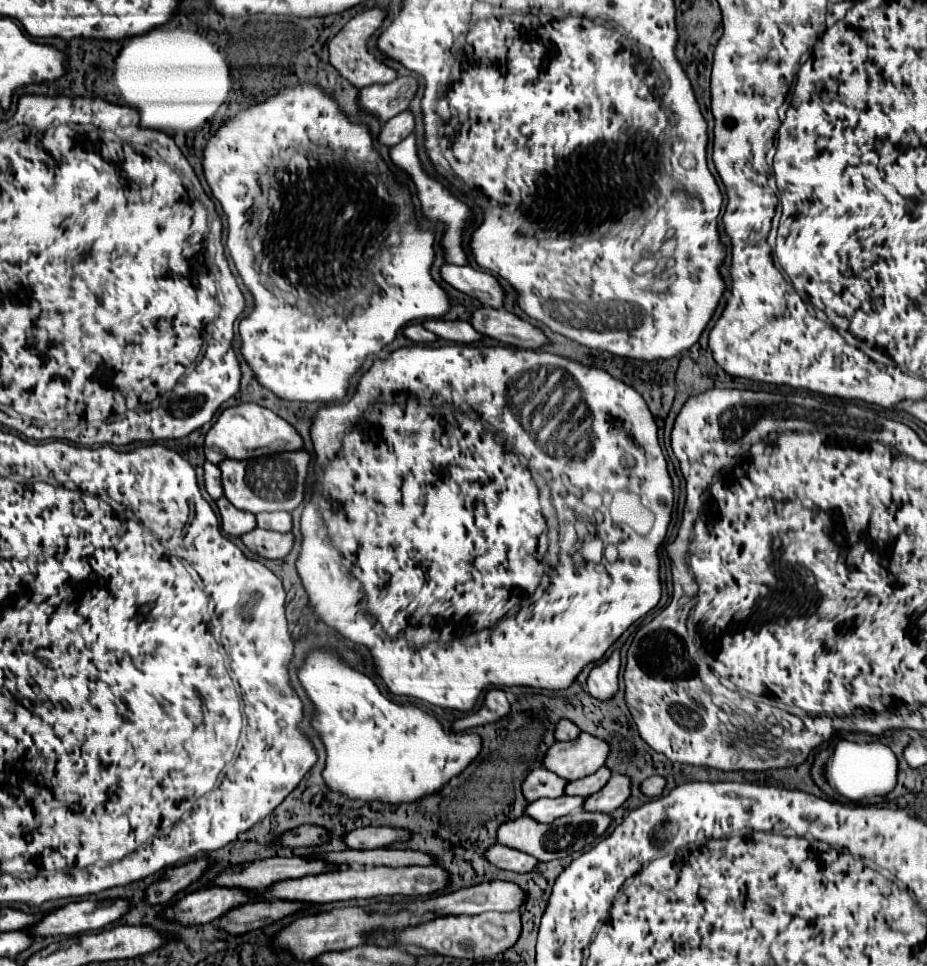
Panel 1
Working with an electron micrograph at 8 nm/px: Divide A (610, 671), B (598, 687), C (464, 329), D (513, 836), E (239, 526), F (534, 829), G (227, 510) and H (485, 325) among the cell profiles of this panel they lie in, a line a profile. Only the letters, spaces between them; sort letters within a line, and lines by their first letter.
A B
C
D F
E G
H

